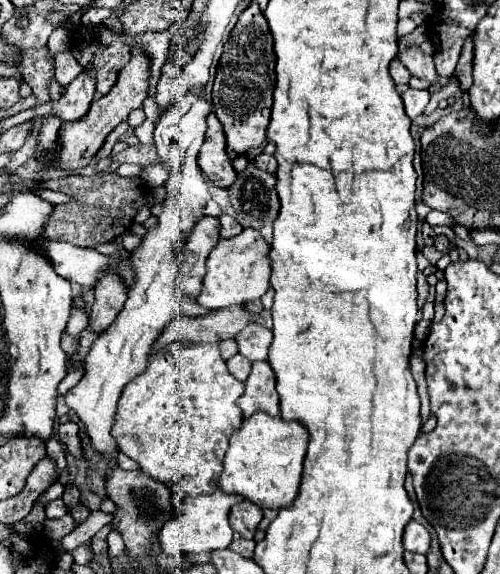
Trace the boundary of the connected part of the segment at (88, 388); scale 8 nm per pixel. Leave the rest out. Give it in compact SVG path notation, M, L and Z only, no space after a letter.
M192 89L188 95L176 99L174 107L168 109L156 123L154 145L162 161L172 169L166 183L168 197L162 215L158 217L158 225L148 231L142 245L132 251L136 283L132 289L128 289L124 309L120 311L118 319L108 327L108 331L94 341L88 357L84 359L82 379L64 395L66 405L86 425L86 433L92 441L94 451L98 451L106 461L116 461L120 453L114 437L110 435L120 393L136 375L144 373L152 345L162 335L164 325L178 315L198 317L210 313L196 301L182 297L176 281L178 247L182 245L182 239L192 231L192 227L200 221L200 209L206 199L210 199L208 181L204 181L202 169L198 167L198 151L204 143L206 117L210 111L212 105L206 101L204 89Z

